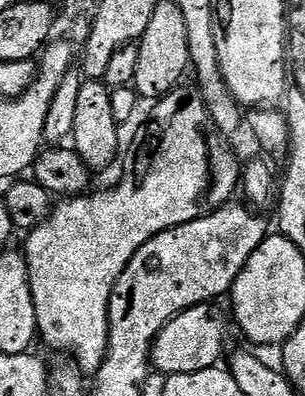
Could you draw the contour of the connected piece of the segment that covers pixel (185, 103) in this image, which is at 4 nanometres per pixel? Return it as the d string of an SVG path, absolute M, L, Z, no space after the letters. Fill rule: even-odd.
M180 86L168 92L167 95L159 97L154 101L151 117L147 120L147 125L143 128L143 137L131 148L131 153L127 156L127 161L123 164L123 177L119 180L116 188L111 188L108 192L95 192L63 198L58 201L51 209L51 215L41 226L30 229L26 233L27 245L21 248L24 256L27 257L27 277L29 278L29 290L33 296L33 306L35 307L35 317L37 318L37 336L40 341L44 340L51 348L56 348L59 352L68 352L70 359L76 368L84 374L94 374L105 362L107 357L107 335L109 334L109 302L113 290L117 286L117 278L129 266L133 254L145 246L157 234L161 234L170 228L181 226L185 222L193 222L199 216L205 216L208 212L215 211L216 208L223 207L236 195L237 189L241 184L241 160L231 153L231 148L226 144L215 123L209 118L205 102L201 98L199 89L194 86Z

